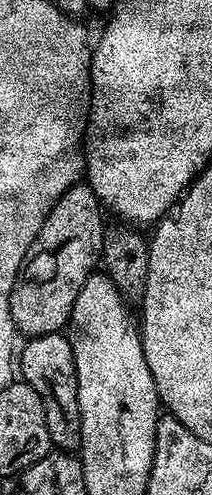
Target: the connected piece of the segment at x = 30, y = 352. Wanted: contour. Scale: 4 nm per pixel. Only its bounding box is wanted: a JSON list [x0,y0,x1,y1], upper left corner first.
[16,332,82,451]

